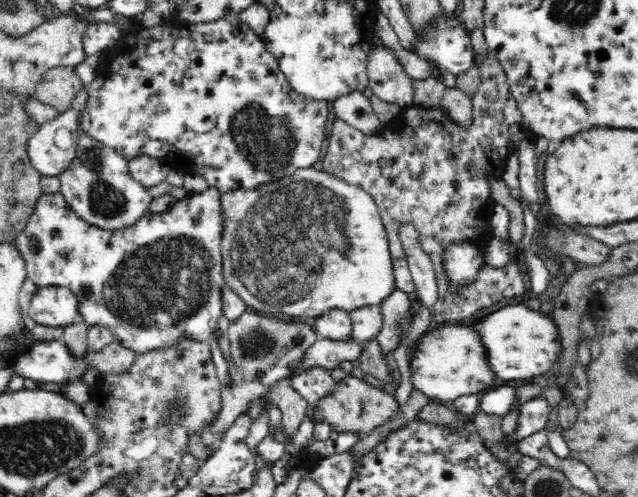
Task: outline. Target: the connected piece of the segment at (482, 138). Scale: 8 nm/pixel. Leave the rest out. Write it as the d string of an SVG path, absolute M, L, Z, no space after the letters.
M489 51L486 56L478 56L478 66L481 71L481 87L473 95L473 126L465 128L454 122L443 108L428 108L414 105L403 109L403 122L399 124L399 130L395 130L395 138L389 140L389 130L383 130L379 136L367 136L360 130L349 126L339 118L333 120L333 128L329 130L329 144L322 156L319 167L327 174L345 181L347 184L357 186L364 190L377 205L380 219L382 220L388 249L391 255L391 264L396 287L409 296L414 296L412 274L408 269L401 241L397 236L397 228L401 223L415 223L417 231L421 233L421 247L427 252L433 263L435 280L439 292L438 300L435 302L435 313L432 316L434 325L444 325L448 321L461 321L469 318L485 308L491 308L495 304L505 304L507 298L516 298L525 292L523 273L518 268L515 259L511 260L505 268L491 268L483 264L477 282L468 285L461 293L449 289L444 270L442 267L442 252L445 247L458 242L480 243L481 241L494 238L490 229L490 220L493 212L494 202L490 197L490 190L485 175L501 177L507 166L507 160L513 150L509 140L509 125L523 123L524 116L519 103L513 97L507 75L501 63Z

